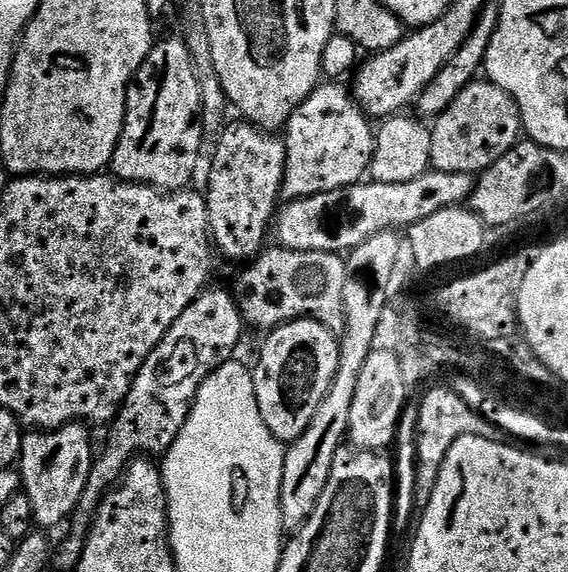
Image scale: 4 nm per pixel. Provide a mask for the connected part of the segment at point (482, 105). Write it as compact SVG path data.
M475 81L468 84L456 97L456 101L433 120L432 134L434 144L430 161L433 170L450 174L474 175L489 170L494 163L500 161L500 157L504 157L504 153L511 151L523 138L522 114L517 101L504 89L500 89L500 85L489 81Z

